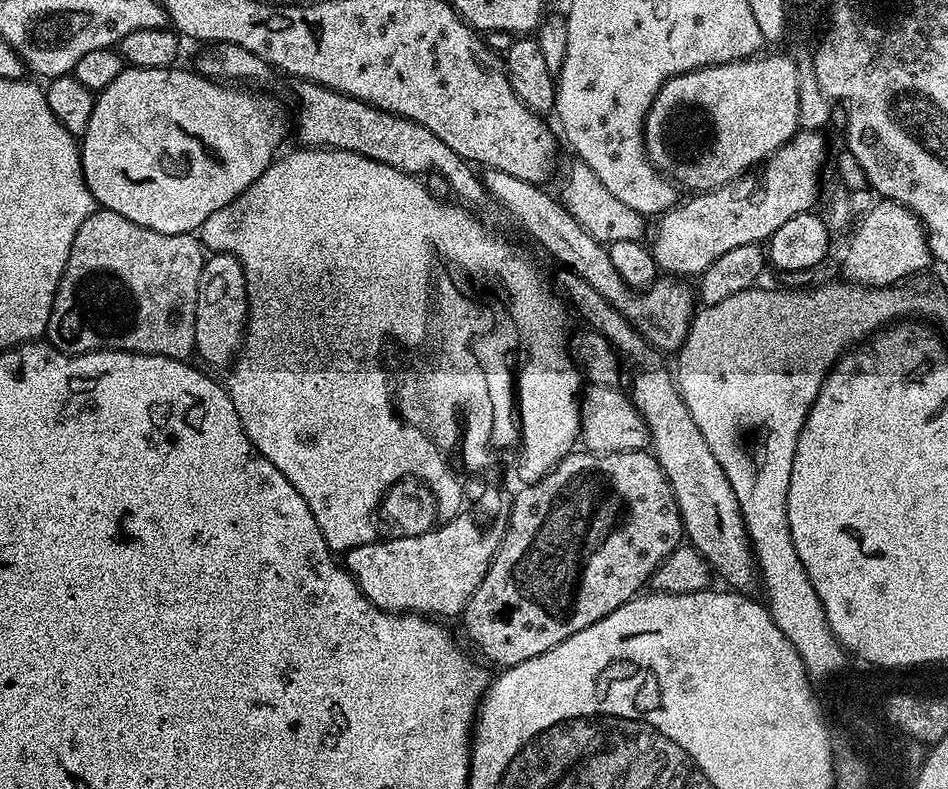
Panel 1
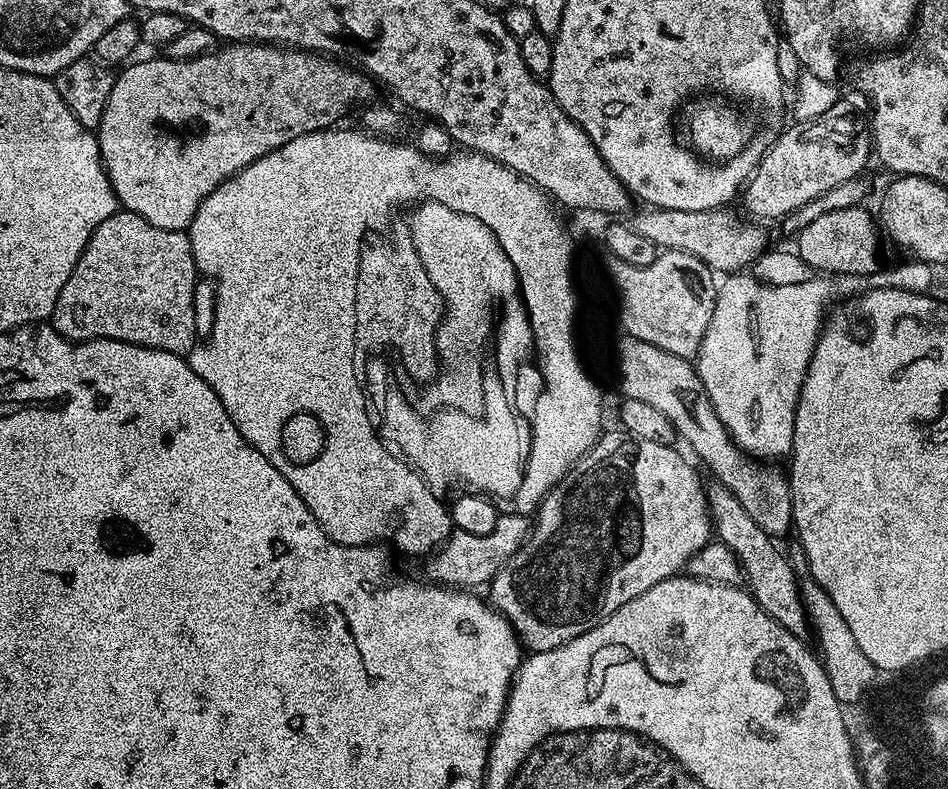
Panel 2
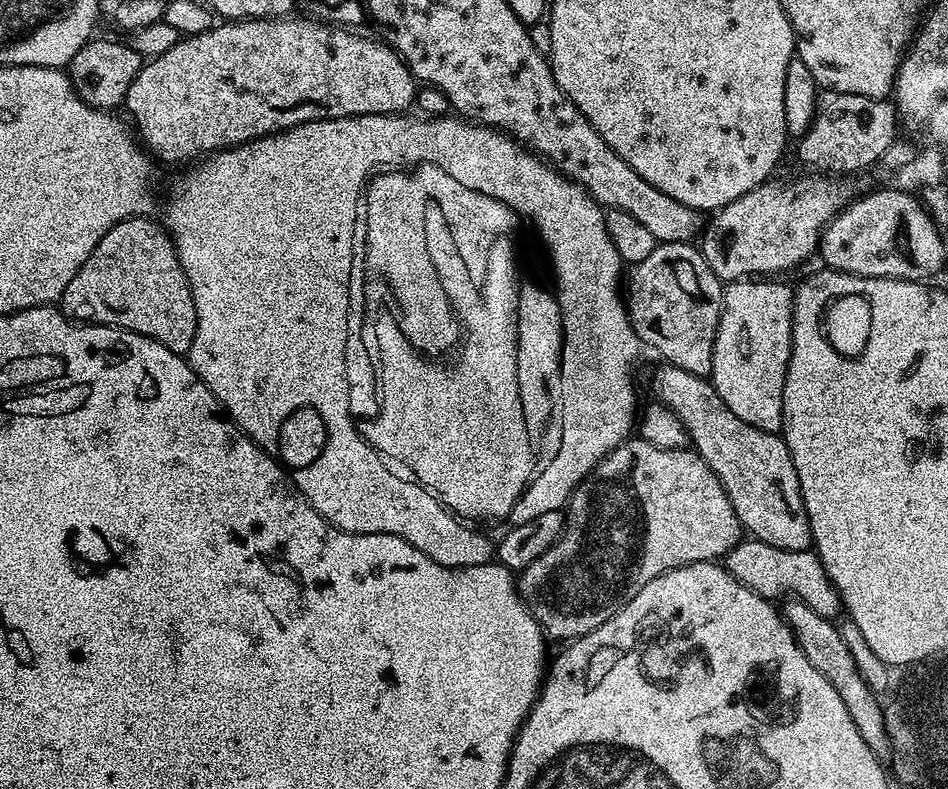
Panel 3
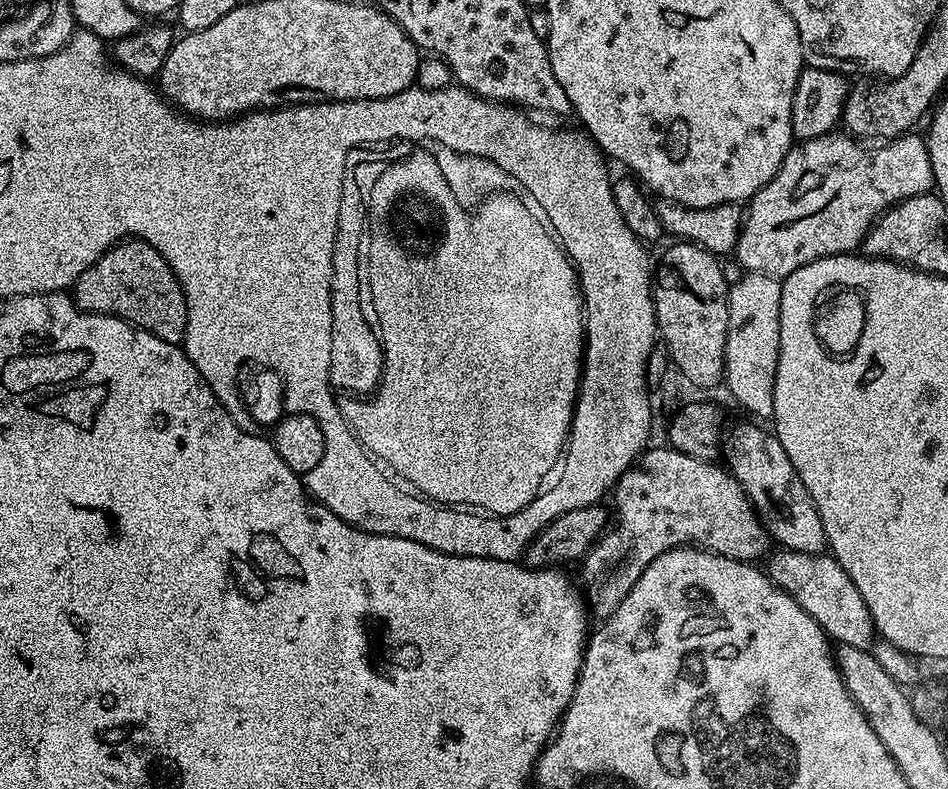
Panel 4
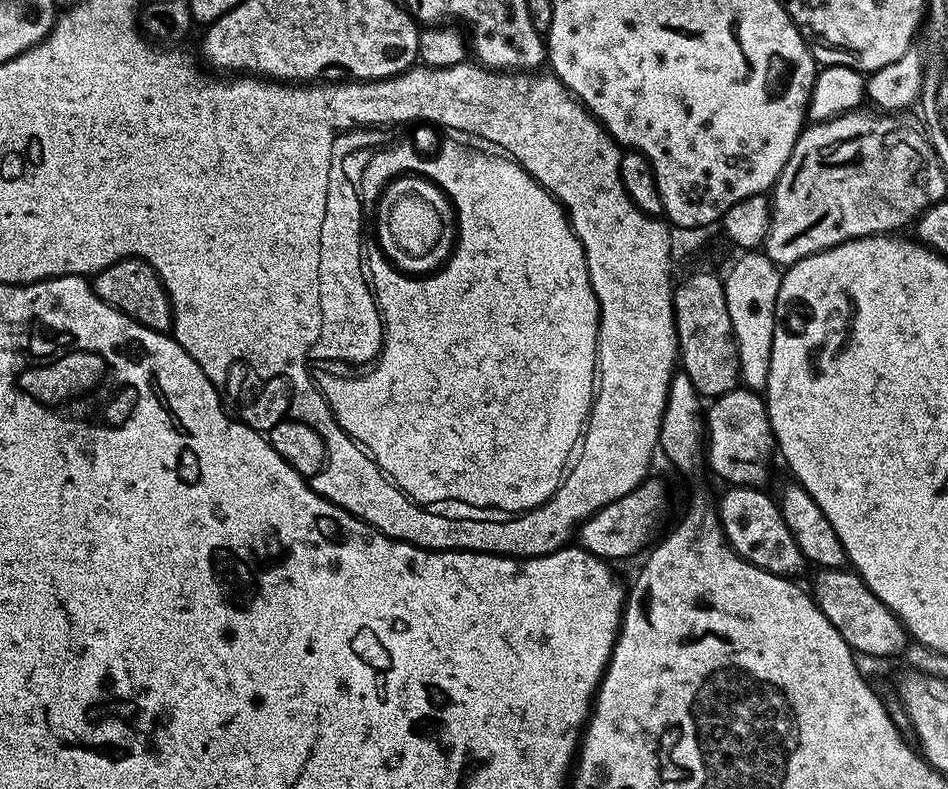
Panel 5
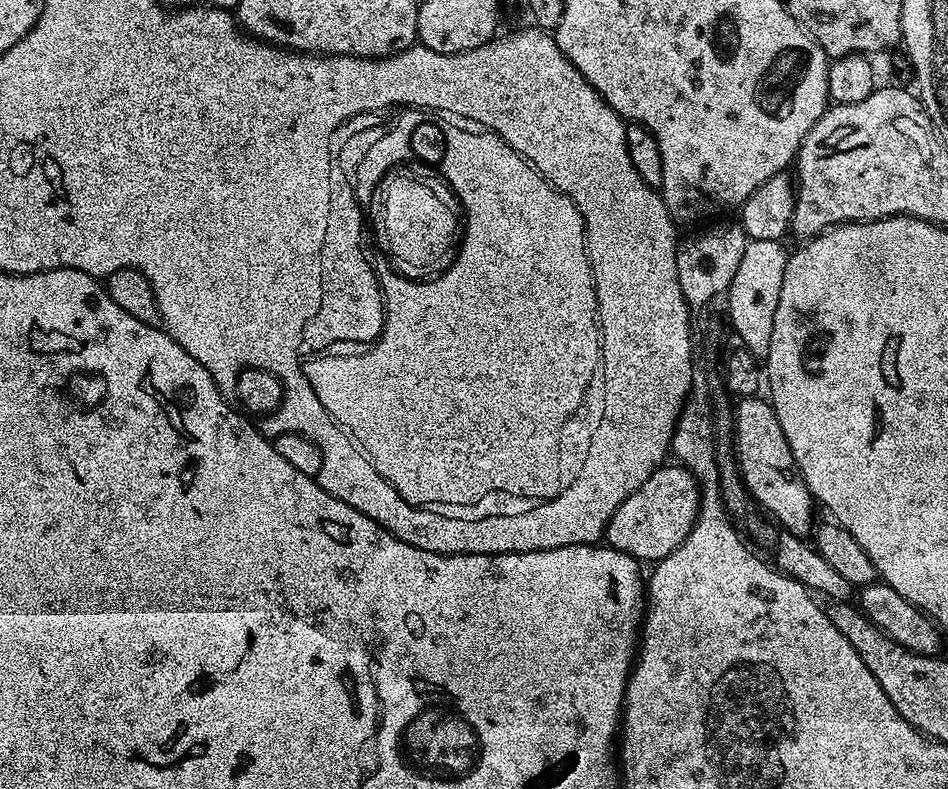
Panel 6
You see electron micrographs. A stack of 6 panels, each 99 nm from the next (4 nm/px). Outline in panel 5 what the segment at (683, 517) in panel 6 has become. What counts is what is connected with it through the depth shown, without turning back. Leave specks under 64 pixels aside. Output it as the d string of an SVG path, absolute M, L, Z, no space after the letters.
M645 478L630 494L618 498L618 502L610 502L610 506L602 506L590 518L586 518L578 529L579 547L585 548L600 560L617 562L649 547L648 539L652 531L660 524L660 515L668 504L668 492L660 480Z

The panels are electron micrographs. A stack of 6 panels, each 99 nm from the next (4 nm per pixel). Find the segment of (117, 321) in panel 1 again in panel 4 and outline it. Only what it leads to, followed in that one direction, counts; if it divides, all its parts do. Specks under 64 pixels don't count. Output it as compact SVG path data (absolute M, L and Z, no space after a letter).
M125 238L113 244L76 279L74 299L83 312L116 316L162 338L162 342L183 345L188 321L184 291L166 258L144 240Z

